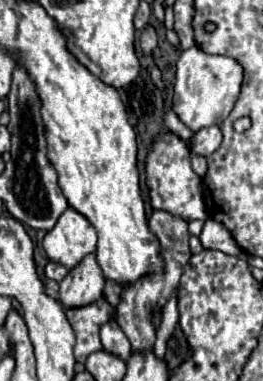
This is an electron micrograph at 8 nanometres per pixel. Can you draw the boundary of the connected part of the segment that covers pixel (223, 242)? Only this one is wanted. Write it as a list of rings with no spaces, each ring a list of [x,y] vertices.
[[[207,219],[205,221],[205,227],[203,227],[203,233],[199,235],[201,243],[205,249],[215,249],[215,251],[223,251],[227,255],[239,255],[243,253],[239,249],[239,245],[233,241],[231,233],[217,221],[213,219]]]

